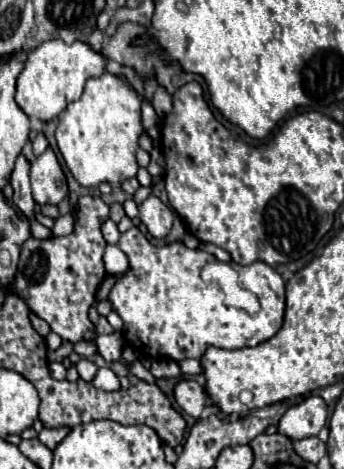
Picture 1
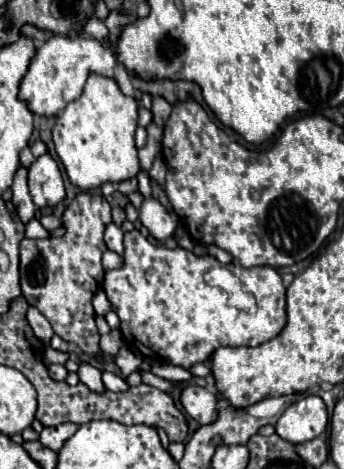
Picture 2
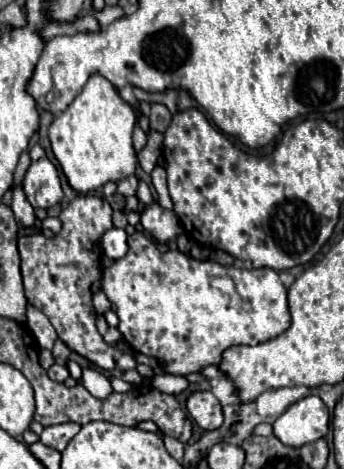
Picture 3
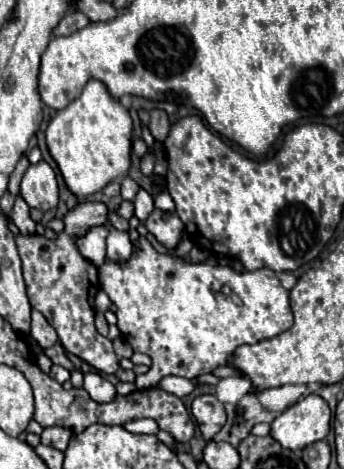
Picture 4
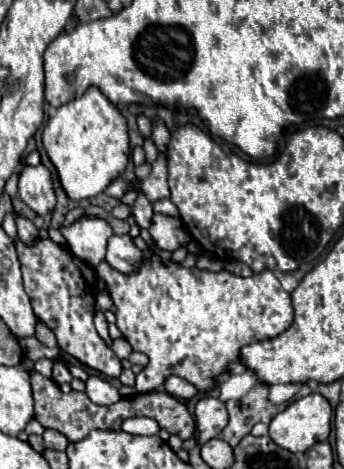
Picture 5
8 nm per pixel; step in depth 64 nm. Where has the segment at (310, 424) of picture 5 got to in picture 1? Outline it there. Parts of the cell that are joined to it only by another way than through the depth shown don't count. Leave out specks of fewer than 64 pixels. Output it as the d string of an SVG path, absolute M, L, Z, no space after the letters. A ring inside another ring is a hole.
M308 396L302 402L290 406L280 418L278 432L290 440L302 440L318 436L328 420L326 402L320 396Z

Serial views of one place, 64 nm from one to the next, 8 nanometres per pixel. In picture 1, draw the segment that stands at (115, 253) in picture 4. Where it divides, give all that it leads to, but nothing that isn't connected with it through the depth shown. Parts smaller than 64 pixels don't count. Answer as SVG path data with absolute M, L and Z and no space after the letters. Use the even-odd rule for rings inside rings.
M106 220L106 222L102 224L102 234L104 234L104 240L106 240L108 244L118 244L118 240L120 240L118 226L116 226L112 220Z

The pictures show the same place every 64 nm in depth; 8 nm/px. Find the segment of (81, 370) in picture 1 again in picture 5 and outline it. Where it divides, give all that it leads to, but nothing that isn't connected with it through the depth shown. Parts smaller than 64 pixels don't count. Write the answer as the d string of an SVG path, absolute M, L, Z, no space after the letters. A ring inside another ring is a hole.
M90 376L86 380L86 394L94 404L104 404L104 406L116 404L116 400L122 398L118 388L114 388L106 380L102 380L100 376Z

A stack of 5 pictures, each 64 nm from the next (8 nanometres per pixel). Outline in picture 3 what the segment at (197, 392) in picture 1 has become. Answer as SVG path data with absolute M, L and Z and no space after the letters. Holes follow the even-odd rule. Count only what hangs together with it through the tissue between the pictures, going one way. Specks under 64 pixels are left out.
M194 392L188 398L186 408L188 408L190 416L198 422L198 426L206 432L220 428L220 424L224 422L222 406L212 392Z

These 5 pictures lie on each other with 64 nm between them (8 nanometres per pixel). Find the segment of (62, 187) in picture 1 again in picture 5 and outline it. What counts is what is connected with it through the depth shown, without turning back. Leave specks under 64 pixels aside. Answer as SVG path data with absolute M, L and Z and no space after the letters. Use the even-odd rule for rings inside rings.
M42 164L26 166L18 180L18 196L38 216L52 212L56 206L56 196L54 196L50 172Z

